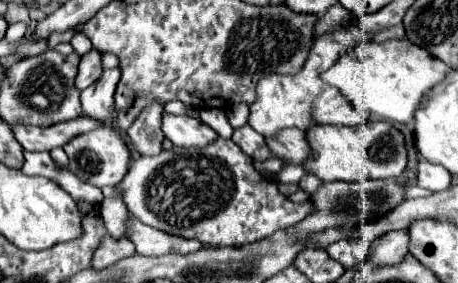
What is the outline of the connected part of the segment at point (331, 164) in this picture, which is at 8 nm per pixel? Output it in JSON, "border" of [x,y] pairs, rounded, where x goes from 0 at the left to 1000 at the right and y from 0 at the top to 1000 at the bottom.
{"border":[[[799,431],[790,445],[681,445],[668,466],[681,516],[677,558],[664,594],[703,629],[707,643],[751,636],[786,643],[803,629],[869,629],[891,580],[886,495],[873,459],[852,431]]]}

